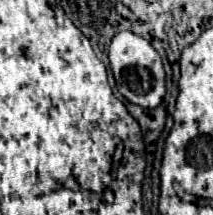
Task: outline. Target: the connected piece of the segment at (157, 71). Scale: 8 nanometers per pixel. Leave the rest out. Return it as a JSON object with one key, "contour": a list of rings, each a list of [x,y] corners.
{"contour":[[[119,31],[115,39],[111,39],[109,45],[109,65],[117,83],[119,93],[135,105],[141,107],[157,107],[165,95],[165,71],[159,53],[151,47],[149,41],[143,37],[131,33],[131,31]]]}

